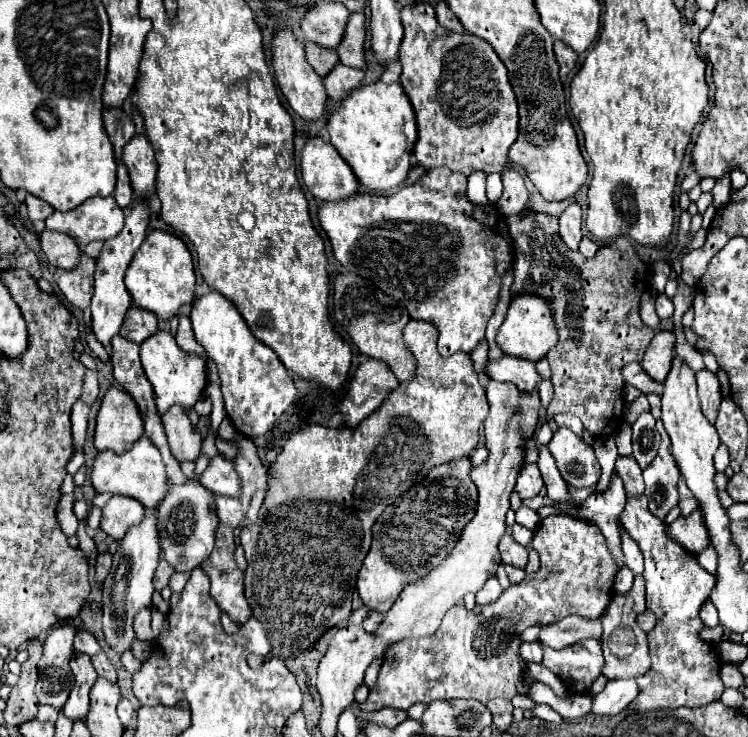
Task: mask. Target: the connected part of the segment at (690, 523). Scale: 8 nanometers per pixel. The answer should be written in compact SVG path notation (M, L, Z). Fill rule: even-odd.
M694 511L694 515L690 519L688 517L686 519L684 517L678 517L666 529L668 529L668 535L676 543L680 543L684 549L688 549L690 553L698 553L700 549L704 549L704 547L710 545L710 539L708 539L706 527L702 523L700 511Z

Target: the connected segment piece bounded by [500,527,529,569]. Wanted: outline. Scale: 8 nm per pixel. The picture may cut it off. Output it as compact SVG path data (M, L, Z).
M508 527L508 531L504 533L504 537L500 541L500 555L502 555L504 563L514 565L514 567L524 569L528 563L528 553L524 546L512 539L510 527Z

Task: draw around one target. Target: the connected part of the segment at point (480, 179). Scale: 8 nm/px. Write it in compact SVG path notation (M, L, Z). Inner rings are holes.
M482 171L472 173L472 175L468 177L468 195L470 195L468 199L470 199L472 203L480 205L480 207L492 205L492 203L488 201L488 197L486 197L486 175L484 175Z

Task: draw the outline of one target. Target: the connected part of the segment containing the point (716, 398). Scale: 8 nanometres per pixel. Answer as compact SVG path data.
M702 369L696 373L696 385L698 385L698 399L702 403L702 411L704 417L714 423L718 417L718 409L720 409L720 401L722 401L722 393L720 393L720 383L718 377L708 371Z

